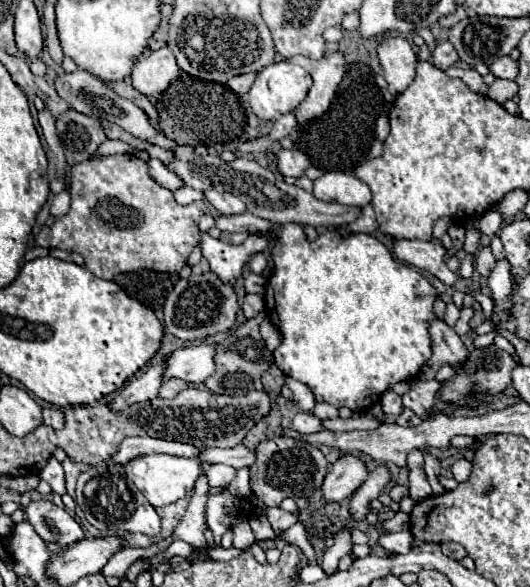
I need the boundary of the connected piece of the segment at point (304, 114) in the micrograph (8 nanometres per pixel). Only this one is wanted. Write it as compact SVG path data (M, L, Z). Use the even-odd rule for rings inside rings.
M341 52L325 54L321 60L309 60L305 56L295 56L291 60L297 62L299 66L303 66L313 78L313 86L311 86L307 98L297 108L297 112L299 112L297 128L301 128L309 120L323 116L327 112L327 108L331 106L337 86L345 74L345 60L343 60Z

